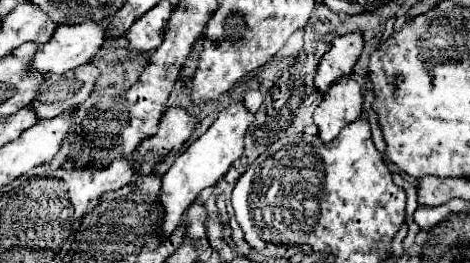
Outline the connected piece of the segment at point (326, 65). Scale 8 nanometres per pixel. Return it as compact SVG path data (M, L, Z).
M348 33L342 37L336 37L332 41L330 51L324 53L316 77L314 77L314 85L318 89L318 93L326 95L326 91L330 89L330 85L346 75L352 73L360 53L364 49L362 43L362 35L360 33Z

